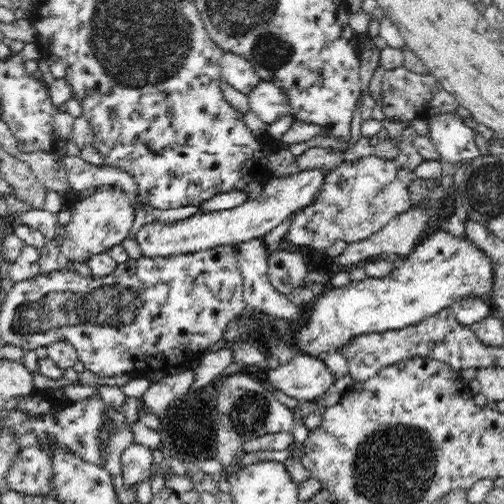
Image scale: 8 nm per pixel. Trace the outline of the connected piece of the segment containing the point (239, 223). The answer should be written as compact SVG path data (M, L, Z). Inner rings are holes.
M305 169L294 176L270 176L266 184L263 184L261 196L255 200L248 200L231 209L195 213L169 224L153 220L142 225L133 238L138 243L140 255L145 258L191 254L215 246L237 246L252 239L261 239L272 228L280 226L296 208L312 204L317 199L325 176L326 172L321 170Z

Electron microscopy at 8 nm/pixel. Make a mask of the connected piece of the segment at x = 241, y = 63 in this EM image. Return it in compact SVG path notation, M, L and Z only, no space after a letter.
M225 51L221 59L221 80L226 81L234 90L248 95L262 80L250 62L242 55Z

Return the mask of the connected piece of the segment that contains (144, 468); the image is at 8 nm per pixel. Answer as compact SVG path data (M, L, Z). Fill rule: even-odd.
M132 443L120 453L120 464L123 484L138 486L149 478L148 470L154 466L152 450Z

